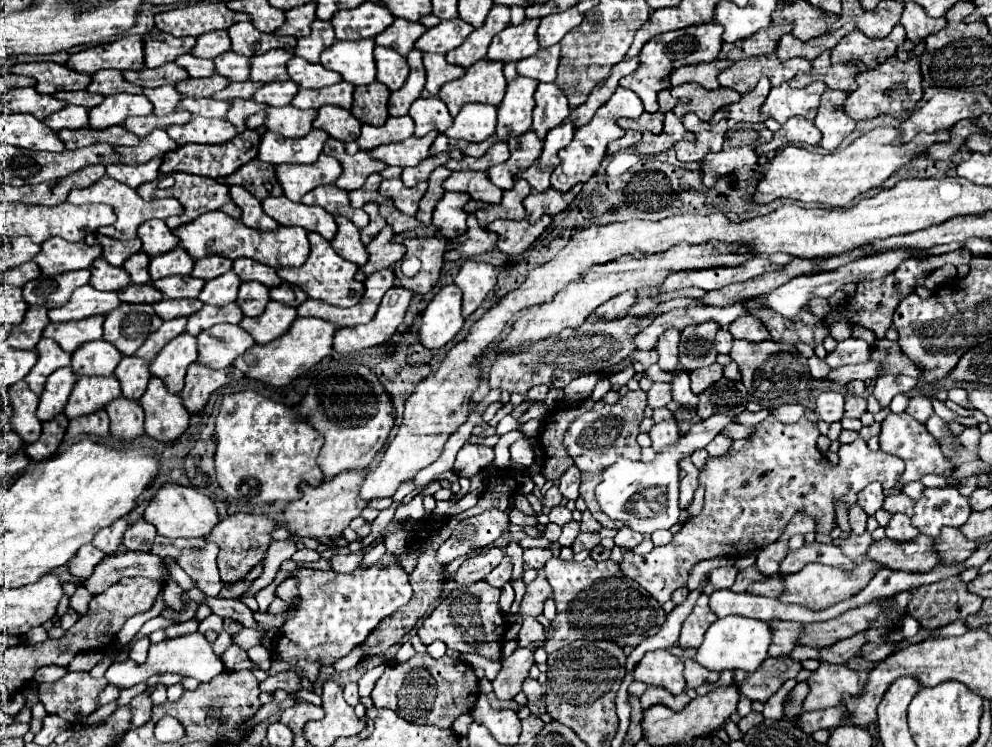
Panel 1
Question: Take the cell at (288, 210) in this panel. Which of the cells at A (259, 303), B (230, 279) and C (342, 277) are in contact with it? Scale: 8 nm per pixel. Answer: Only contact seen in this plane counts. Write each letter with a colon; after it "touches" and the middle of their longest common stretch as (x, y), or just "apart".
A: apart
B: apart
C: touches (319, 234)

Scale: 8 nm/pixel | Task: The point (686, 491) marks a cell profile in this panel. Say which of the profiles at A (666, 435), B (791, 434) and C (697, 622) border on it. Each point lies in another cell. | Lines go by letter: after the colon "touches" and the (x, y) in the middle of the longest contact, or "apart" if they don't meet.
A: apart
B: touches (698, 479)
C: apart

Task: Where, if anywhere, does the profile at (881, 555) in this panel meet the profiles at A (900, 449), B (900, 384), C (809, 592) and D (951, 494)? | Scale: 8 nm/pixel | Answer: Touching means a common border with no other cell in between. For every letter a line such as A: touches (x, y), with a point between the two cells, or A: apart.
A: apart
B: apart
C: touches (873, 560)
D: touches (926, 534)

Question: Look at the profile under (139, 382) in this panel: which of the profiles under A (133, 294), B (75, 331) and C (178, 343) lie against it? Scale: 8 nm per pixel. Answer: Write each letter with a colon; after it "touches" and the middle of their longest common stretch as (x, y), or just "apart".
A: apart
B: apart
C: touches (149, 369)

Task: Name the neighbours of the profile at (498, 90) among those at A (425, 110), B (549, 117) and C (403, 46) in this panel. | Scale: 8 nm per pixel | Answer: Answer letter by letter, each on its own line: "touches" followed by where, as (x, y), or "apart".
A: touches (445, 106)
B: apart
C: apart

